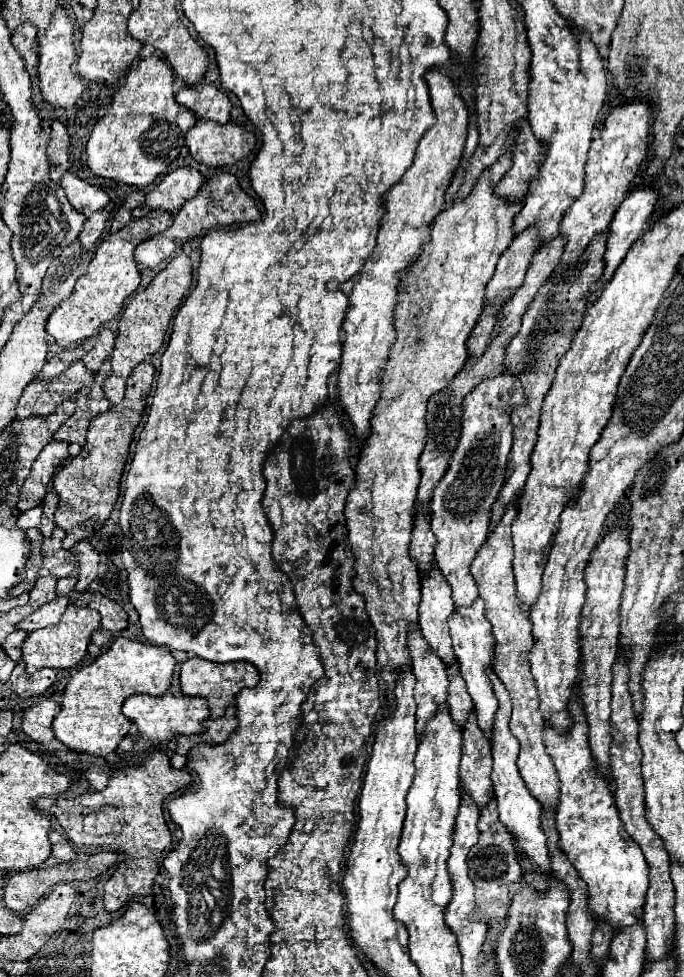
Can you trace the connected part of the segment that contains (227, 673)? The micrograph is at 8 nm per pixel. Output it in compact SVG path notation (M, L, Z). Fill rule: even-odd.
M191 658L183 662L181 666L179 682L182 692L189 696L201 696L206 698L210 710L210 718L217 720L225 714L225 708L235 702L235 696L243 688L253 688L259 682L259 672L249 662L237 662L237 664L213 664L209 660Z

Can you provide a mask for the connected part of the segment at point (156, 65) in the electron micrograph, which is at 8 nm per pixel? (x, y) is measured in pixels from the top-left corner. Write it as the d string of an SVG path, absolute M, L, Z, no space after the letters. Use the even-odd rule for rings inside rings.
M157 54L137 60L127 72L125 84L113 96L109 112L95 124L87 140L87 164L97 176L129 186L147 186L177 158L187 130L197 116L175 102L173 70Z

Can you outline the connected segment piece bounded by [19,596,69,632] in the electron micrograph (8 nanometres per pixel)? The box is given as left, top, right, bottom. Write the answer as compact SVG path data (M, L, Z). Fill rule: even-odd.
M59 596L55 598L53 602L37 608L29 618L25 618L23 622L19 622L19 630L25 630L25 632L33 632L33 630L39 630L39 628L45 628L45 626L51 626L51 624L57 624L65 612L65 608L69 606L69 600L65 596Z

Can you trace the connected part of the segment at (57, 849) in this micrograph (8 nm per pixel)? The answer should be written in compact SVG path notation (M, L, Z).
M63 840L63 842L59 842L59 844L53 844L53 850L51 850L51 852L53 852L53 856L55 856L57 860L61 860L61 862L71 862L71 860L77 858L73 846L71 846L67 840Z

